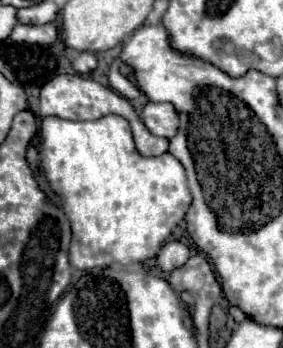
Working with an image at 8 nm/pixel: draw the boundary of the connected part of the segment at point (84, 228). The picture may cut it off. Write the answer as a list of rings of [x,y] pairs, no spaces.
[[[116,114],[102,116],[92,122],[70,122],[60,120],[58,116],[42,118],[40,134],[28,146],[26,158],[32,172],[42,174],[52,192],[64,198],[62,210],[72,224],[68,256],[70,264],[78,270],[106,268],[112,262],[128,266],[154,258],[172,230],[184,220],[186,210],[192,204],[184,166],[172,154],[162,154],[160,158],[140,156],[132,140],[130,122]]]

